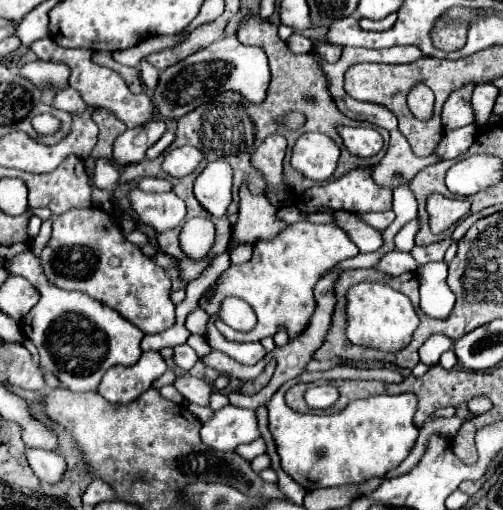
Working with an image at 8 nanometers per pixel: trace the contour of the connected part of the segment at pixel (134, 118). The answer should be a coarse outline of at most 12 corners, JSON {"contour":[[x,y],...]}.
{"contour":[[36,40],[40,60],[66,64],[68,84],[90,106],[128,128],[154,116],[146,94],[132,94],[118,72],[94,64],[90,50]]}

